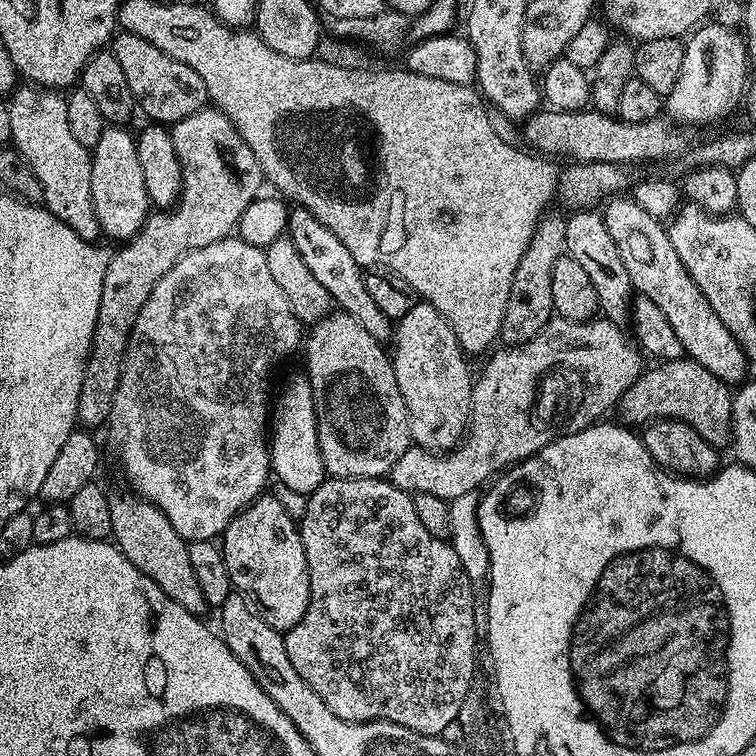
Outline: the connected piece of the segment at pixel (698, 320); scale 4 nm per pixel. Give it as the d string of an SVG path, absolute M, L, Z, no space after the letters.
M624 194L611 197L603 205L602 215L606 230L610 230L610 238L614 238L618 245L618 254L622 254L622 263L630 274L633 289L639 295L650 298L650 302L654 302L654 306L658 306L658 310L666 314L666 322L670 322L674 334L678 334L678 342L682 342L685 357L698 362L698 366L706 366L710 374L714 374L725 384L739 385L749 375L748 357L744 355L734 334L726 330L726 322L722 322L722 318L714 314L714 306L706 302L694 278L690 278L682 258L678 258L670 243L667 227Z

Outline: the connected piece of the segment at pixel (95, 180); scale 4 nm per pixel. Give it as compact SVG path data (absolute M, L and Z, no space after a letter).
M124 126L105 127L102 138L98 138L96 147L91 149L92 165L90 166L90 194L94 214L100 223L101 233L116 242L127 242L138 234L138 230L150 215L150 205L146 194L146 181L142 178L142 165L138 163L136 136L128 133Z

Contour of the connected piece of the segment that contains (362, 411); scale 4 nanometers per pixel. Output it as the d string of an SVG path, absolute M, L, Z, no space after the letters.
M333 310L328 315L323 316L317 324L311 325L309 334L302 344L302 353L304 352L304 364L306 375L312 393L314 394L314 410L316 411L316 425L318 426L318 446L322 450L322 462L324 463L324 471L329 477L339 478L342 476L375 476L384 478L389 475L394 466L394 462L398 462L398 458L402 458L402 454L410 446L410 437L408 435L408 411L406 410L406 402L402 398L402 394L398 390L398 382L394 378L394 370L392 369L392 361L389 353L386 351L385 345L379 340L370 338L368 331L363 328L359 322L354 322L354 318L350 318L350 314Z

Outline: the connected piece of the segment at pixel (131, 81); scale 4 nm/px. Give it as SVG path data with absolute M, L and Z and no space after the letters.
M121 31L111 41L110 50L122 65L122 71L126 74L126 86L130 86L133 101L138 105L139 111L141 108L148 115L149 121L171 126L182 118L190 118L190 114L202 110L209 103L208 91L202 78L198 78L190 66L162 54L158 46L150 46L150 42Z

